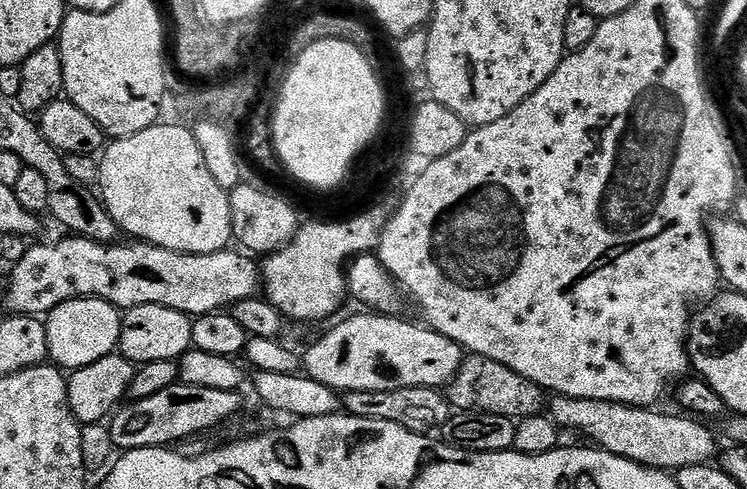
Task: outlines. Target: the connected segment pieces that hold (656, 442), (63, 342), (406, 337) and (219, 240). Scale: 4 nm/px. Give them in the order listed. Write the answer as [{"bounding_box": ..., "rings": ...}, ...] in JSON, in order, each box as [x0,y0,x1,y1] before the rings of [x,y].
[{"bounding_box":[550,395,717,470],"rings":[[[553,395],[550,400],[550,415],[561,430],[577,428],[589,436],[593,445],[603,451],[638,462],[647,468],[679,470],[686,466],[712,464],[717,459],[716,436],[707,428],[707,423],[688,414],[667,416],[652,408],[635,408],[629,404],[611,404],[597,400],[579,400],[569,396]]]},{"bounding_box":[46,300,121,370],"rings":[[[71,300],[62,302],[46,317],[48,355],[53,365],[75,370],[98,362],[98,358],[113,355],[120,342],[121,309],[105,300]]]},{"bounding_box":[302,315,466,394],"rings":[[[366,315],[352,316],[334,325],[325,336],[318,337],[309,346],[308,353],[302,356],[302,368],[310,379],[324,383],[340,394],[354,390],[398,390],[410,386],[443,389],[455,377],[460,363],[466,358],[465,349],[459,344],[423,323],[411,324],[408,320],[400,320],[399,315]]]},{"bounding_box":[98,122,233,254],"rings":[[[157,122],[133,136],[113,139],[103,149],[99,157],[100,188],[98,187],[102,203],[112,215],[117,229],[121,233],[129,232],[132,235],[129,237],[137,241],[186,254],[223,252],[233,243],[228,192],[218,186],[218,182],[214,182],[214,174],[206,170],[206,158],[202,158],[195,131],[183,123],[164,123]]]}]

